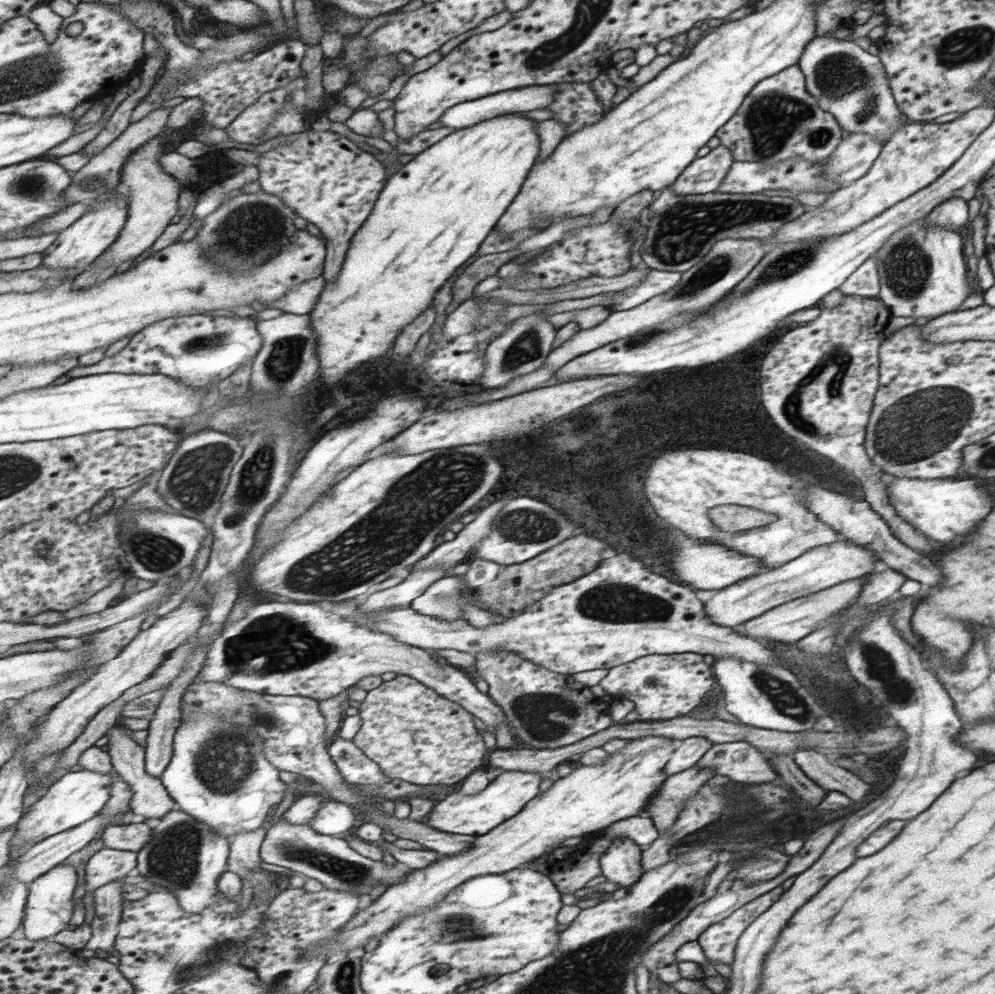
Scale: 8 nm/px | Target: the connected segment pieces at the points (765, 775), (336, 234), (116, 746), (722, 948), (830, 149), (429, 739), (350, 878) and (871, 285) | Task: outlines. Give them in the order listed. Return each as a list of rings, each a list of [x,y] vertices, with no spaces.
[[[749,740],[713,744],[699,758],[696,766],[727,776],[732,784],[769,782],[775,778],[765,755]]]
[[[307,128],[303,132],[285,136],[285,140],[277,142],[277,146],[260,155],[260,186],[268,194],[275,194],[285,201],[301,218],[316,224],[327,236],[329,254],[327,254],[327,268],[325,280],[327,284],[333,282],[343,268],[345,252],[355,236],[355,232],[365,224],[365,220],[373,212],[389,177],[385,174],[385,167],[373,154],[357,148],[356,142],[351,142],[347,136],[341,136],[332,131],[313,131]]]
[[[120,724],[115,725],[109,732],[110,741],[108,742],[109,754],[112,756],[114,770],[119,774],[119,778],[129,784],[133,791],[133,797],[129,803],[136,820],[148,823],[157,823],[169,811],[177,808],[175,799],[169,794],[159,776],[151,776],[146,771],[146,747],[141,746],[132,735],[132,730]]]
[[[781,885],[776,886],[760,894],[749,902],[735,909],[731,914],[722,918],[719,922],[710,924],[696,938],[706,961],[711,965],[730,965],[734,960],[734,949],[738,938],[745,932],[747,926],[751,924],[765,910],[783,894]]]
[[[791,65],[773,76],[759,80],[743,97],[733,116],[717,129],[715,137],[720,145],[729,149],[733,161],[757,161],[766,165],[775,165],[781,161],[794,161],[793,158],[802,158],[811,162],[821,161],[834,152],[843,134],[834,115],[823,110],[817,97],[806,90],[805,72],[799,65]]]
[[[397,674],[393,680],[384,681],[381,686],[368,691],[366,699],[360,704],[359,714],[363,726],[353,741],[371,760],[379,763],[388,780],[399,778],[421,786],[451,785],[463,780],[475,769],[486,766],[483,758],[487,750],[471,722],[470,711],[465,712],[459,703],[443,698],[419,679]]]
[[[279,817],[267,831],[261,848],[262,860],[269,864],[283,866],[294,874],[319,881],[326,890],[337,892],[357,892],[369,894],[375,886],[386,884],[386,889],[397,886],[409,878],[411,869],[398,861],[387,867],[381,860],[373,860],[359,854],[351,848],[349,836],[327,836],[319,834],[307,824],[291,824]]]
[[[871,256],[867,261],[863,261],[862,265],[855,269],[849,277],[845,278],[843,284],[839,286],[839,291],[843,295],[857,295],[873,299],[877,298],[879,289],[874,256]]]

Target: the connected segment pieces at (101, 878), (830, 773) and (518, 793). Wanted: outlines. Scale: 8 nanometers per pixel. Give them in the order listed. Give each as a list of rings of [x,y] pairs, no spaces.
[[[105,848],[93,856],[84,875],[84,894],[134,874],[138,866],[138,853]]]
[[[807,748],[795,749],[791,757],[809,780],[813,780],[825,790],[837,790],[847,798],[851,798],[853,802],[859,802],[869,792],[869,786],[863,780],[859,780],[847,770],[831,766],[819,752]]]
[[[503,771],[492,782],[477,794],[462,795],[453,791],[441,802],[437,802],[429,814],[427,824],[435,830],[441,830],[447,834],[461,834],[468,836],[485,836],[492,829],[502,825],[521,812],[531,800],[539,794],[539,775],[534,772]]]

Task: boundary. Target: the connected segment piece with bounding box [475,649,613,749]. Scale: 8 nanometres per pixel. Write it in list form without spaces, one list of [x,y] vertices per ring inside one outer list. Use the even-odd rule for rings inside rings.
[[[501,650],[495,652],[481,651],[476,657],[476,670],[480,677],[488,684],[487,696],[502,710],[511,727],[511,734],[519,736],[519,740],[527,746],[539,749],[556,749],[573,745],[587,736],[609,729],[613,724],[609,717],[609,704],[595,697],[589,687],[576,682],[571,675],[557,674],[537,666],[527,659],[511,651]]]

